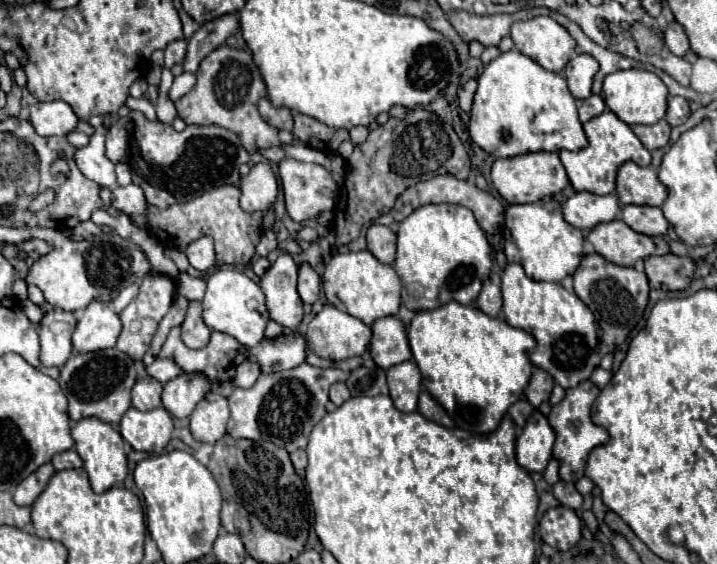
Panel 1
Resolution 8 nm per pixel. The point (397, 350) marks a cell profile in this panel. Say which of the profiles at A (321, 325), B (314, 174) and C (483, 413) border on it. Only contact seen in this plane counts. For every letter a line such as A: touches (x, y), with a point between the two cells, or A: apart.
A: touches (370, 337)
B: apart
C: touches (408, 342)

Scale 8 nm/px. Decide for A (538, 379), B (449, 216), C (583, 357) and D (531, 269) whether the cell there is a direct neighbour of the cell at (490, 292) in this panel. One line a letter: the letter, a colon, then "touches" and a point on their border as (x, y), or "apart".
A: apart
B: touches (481, 287)
C: touches (501, 294)
D: apart

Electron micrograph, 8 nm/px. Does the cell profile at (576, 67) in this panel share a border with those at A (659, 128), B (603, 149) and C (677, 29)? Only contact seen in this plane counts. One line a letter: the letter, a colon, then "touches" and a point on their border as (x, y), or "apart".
A: apart
B: apart
C: apart

